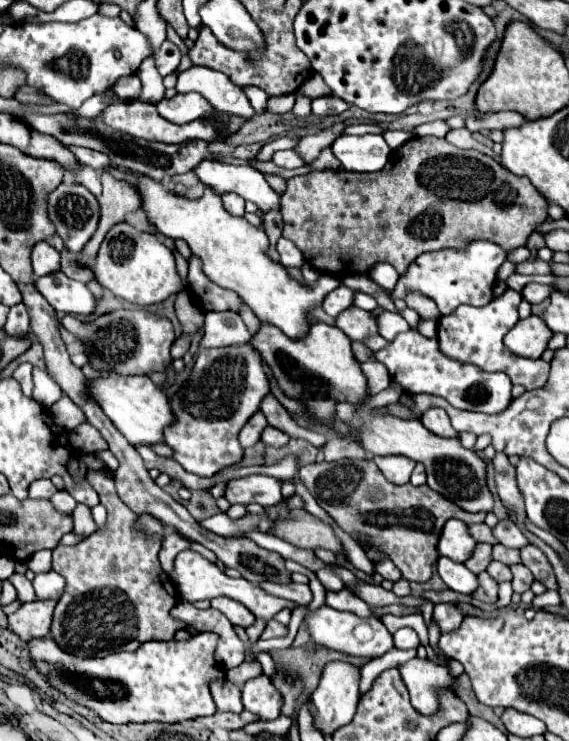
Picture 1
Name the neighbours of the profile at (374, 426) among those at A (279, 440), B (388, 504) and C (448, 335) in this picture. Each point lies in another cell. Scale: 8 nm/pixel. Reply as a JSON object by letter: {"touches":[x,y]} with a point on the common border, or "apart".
{"A":"apart","B":{"touches":[452,501]},"C":"apart"}

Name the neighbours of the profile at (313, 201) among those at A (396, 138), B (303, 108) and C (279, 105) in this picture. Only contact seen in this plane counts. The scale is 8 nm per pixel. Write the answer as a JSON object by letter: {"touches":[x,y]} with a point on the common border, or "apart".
{"A":{"touches":[401,145]},"B":"apart","C":"apart"}

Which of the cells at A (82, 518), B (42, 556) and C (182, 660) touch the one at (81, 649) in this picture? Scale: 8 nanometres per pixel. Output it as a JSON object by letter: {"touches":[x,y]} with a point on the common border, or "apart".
{"A":{"touches":[91,533]},"B":{"touches":[51,559]},"C":{"touches":[108,653]}}

